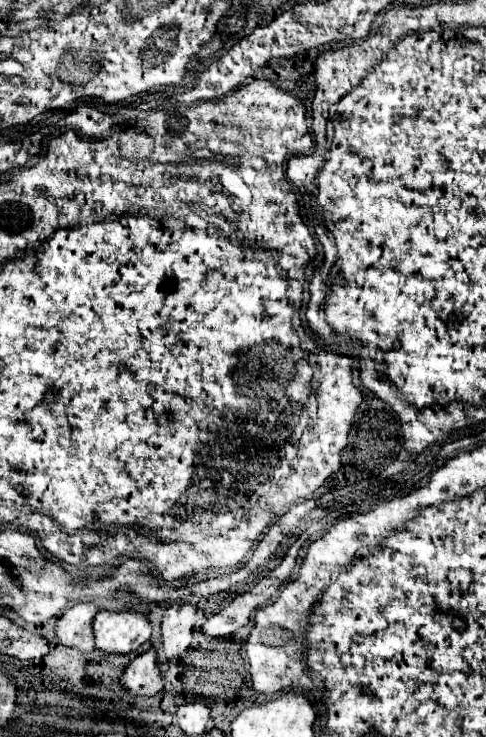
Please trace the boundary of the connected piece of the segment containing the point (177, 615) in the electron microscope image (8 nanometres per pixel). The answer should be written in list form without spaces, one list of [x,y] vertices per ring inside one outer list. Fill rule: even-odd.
[[[174,603],[166,607],[162,617],[162,643],[166,659],[180,657],[194,639],[198,607]]]

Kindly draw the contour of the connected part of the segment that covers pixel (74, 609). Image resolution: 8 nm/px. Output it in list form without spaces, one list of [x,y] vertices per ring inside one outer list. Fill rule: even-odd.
[[[76,603],[58,621],[58,637],[60,643],[66,647],[76,647],[80,651],[92,651],[94,649],[94,629],[92,621],[96,613],[100,611],[94,603]]]

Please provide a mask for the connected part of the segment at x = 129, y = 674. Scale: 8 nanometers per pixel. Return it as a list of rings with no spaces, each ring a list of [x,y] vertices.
[[[150,647],[146,653],[138,655],[122,675],[120,683],[132,695],[162,695],[164,693],[164,675],[156,649]]]

